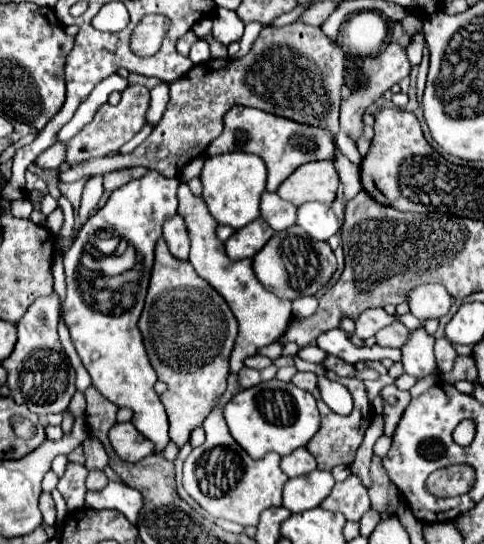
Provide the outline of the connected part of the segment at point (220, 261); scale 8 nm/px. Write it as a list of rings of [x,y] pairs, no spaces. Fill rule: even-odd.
[[[185,182],[179,184],[177,188],[177,200],[179,200],[179,212],[185,216],[187,228],[189,228],[189,238],[191,238],[191,254],[189,262],[193,264],[195,272],[205,278],[229,304],[231,312],[235,314],[239,322],[239,334],[235,340],[235,348],[231,352],[231,372],[237,374],[243,368],[243,360],[247,356],[257,354],[263,346],[277,342],[285,330],[289,328],[289,322],[293,318],[291,312],[291,300],[281,300],[275,294],[267,292],[263,284],[255,278],[251,260],[231,260],[225,256],[223,242],[215,236],[215,220],[211,220],[211,214],[207,212],[207,206],[203,204],[201,198],[193,196],[191,190],[187,188]]]

